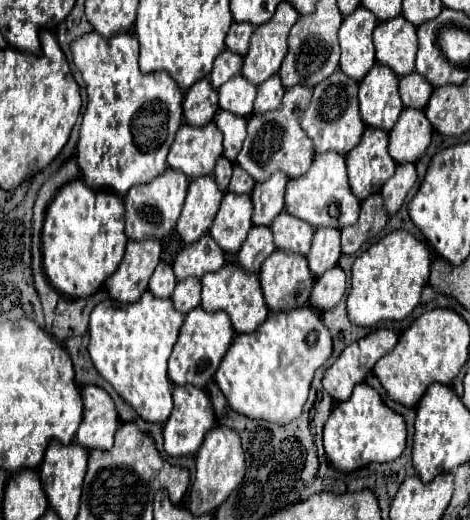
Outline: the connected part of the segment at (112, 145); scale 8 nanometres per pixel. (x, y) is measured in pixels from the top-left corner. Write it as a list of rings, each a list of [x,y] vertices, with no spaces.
[[[97,32],[85,34],[71,44],[71,52],[75,58],[75,66],[81,72],[87,84],[87,108],[83,114],[83,124],[79,130],[77,142],[77,164],[83,172],[85,184],[91,188],[111,188],[119,196],[131,186],[147,184],[149,180],[161,176],[167,168],[167,152],[173,144],[175,132],[181,126],[181,90],[171,80],[167,72],[155,74],[141,74],[139,72],[139,44],[135,34],[115,34],[115,36],[101,36]]]

